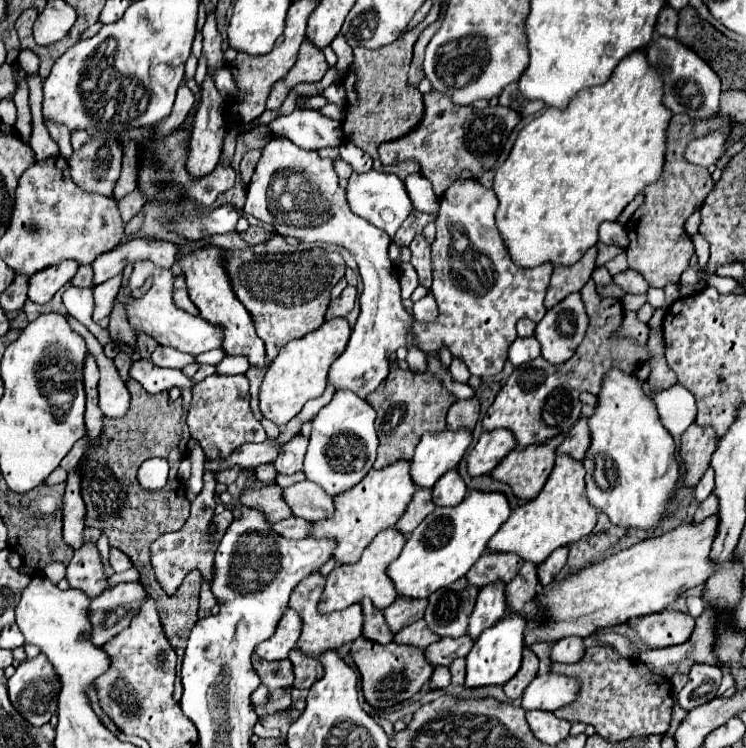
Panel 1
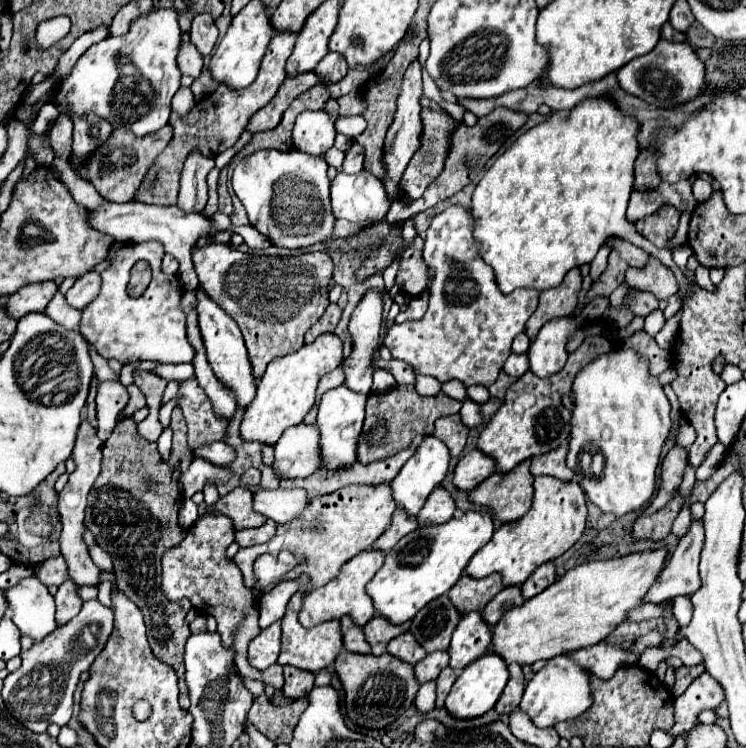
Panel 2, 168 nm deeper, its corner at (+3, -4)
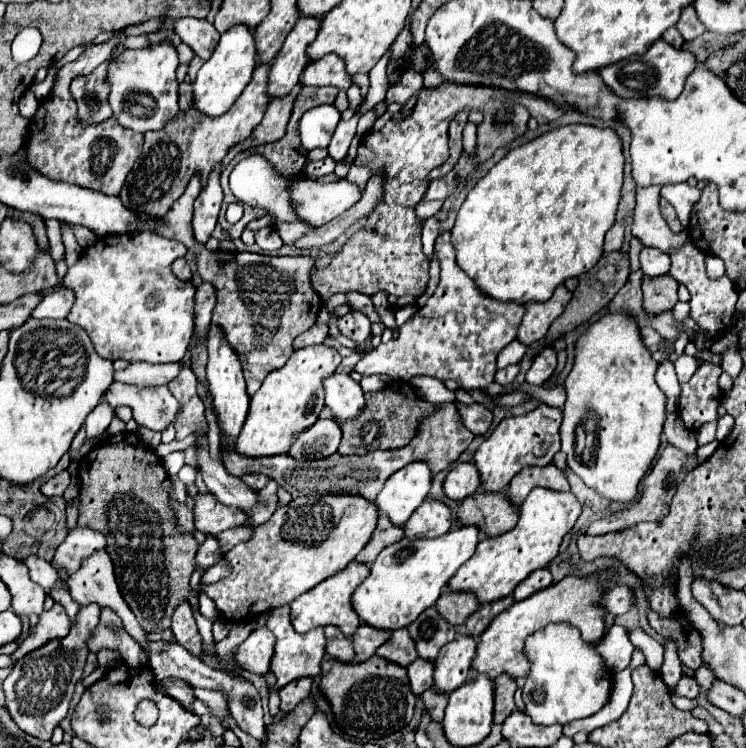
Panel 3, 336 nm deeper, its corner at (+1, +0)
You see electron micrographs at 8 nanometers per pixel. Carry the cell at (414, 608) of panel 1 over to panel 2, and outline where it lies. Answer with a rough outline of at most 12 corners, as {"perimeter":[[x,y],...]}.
{"perimeter":[[383,615],[363,627],[373,655],[383,655],[387,643],[409,631],[411,621],[393,625]]}

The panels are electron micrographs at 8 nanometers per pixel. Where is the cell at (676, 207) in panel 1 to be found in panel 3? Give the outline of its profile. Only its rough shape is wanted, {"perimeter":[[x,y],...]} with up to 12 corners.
{"perimeter":[[671,275],[643,277],[643,311],[671,311],[679,283]]}

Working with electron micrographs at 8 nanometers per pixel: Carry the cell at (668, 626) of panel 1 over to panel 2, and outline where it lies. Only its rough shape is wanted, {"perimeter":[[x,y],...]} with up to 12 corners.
{"perimeter":[[683,637],[669,645],[669,655],[683,665],[703,661],[701,653]]}

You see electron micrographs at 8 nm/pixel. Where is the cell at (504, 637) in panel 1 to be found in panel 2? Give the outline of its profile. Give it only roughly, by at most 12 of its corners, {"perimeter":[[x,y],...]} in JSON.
{"perimeter":[[489,651],[459,671],[445,707],[461,719],[497,703],[509,681]]}

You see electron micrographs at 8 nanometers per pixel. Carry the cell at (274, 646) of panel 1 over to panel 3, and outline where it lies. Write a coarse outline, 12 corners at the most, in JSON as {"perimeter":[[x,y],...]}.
{"perimeter":[[255,629],[233,653],[255,675],[269,671],[273,633]]}

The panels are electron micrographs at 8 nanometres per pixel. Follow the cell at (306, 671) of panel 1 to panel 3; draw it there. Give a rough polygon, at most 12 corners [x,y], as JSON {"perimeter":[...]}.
{"perimeter":[[311,679],[293,681],[279,691],[279,709],[291,713],[311,691]]}

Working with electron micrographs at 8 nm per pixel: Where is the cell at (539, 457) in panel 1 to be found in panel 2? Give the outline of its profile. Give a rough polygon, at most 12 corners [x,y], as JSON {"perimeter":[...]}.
{"perimeter":[[531,459],[493,473],[469,501],[489,507],[503,523],[529,511]]}

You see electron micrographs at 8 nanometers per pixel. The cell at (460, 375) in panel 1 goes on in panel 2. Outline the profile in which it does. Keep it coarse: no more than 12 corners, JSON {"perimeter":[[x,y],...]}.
{"perimeter":[[457,379],[443,383],[443,391],[459,401],[467,399],[465,385]]}

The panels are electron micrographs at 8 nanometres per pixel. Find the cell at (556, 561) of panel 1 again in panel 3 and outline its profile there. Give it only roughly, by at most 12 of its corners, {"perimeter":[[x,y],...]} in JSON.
{"perimeter":[[539,569],[513,591],[515,601],[549,587],[551,573]]}

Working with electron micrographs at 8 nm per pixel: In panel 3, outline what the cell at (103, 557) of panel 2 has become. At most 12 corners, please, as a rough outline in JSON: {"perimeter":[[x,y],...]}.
{"perimeter":[[75,527],[59,545],[53,567],[75,573],[79,561],[105,547],[105,537]]}

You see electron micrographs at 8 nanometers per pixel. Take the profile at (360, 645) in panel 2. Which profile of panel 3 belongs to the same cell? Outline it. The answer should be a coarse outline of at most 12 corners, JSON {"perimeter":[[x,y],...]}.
{"perimeter":[[325,627],[327,657],[341,663],[353,659],[353,645]]}

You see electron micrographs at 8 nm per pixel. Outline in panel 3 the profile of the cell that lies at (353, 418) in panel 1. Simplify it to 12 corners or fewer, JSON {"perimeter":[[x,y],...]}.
{"perimeter":[[349,375],[323,381],[335,421],[361,413],[365,397]]}

